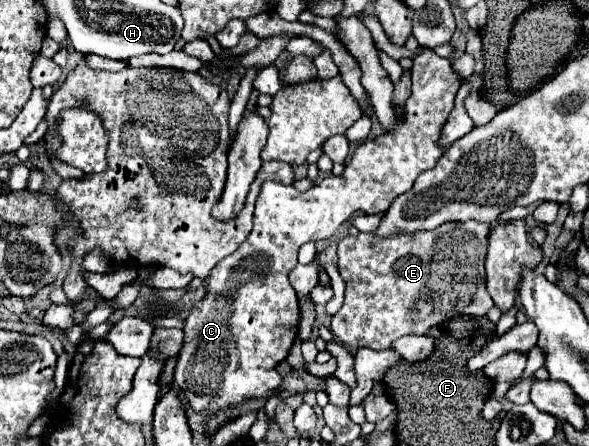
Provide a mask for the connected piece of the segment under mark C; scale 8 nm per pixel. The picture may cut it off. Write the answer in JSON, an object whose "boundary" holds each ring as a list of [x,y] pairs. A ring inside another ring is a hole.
{"boundary":[[[425,50],[413,60],[413,92],[405,102],[405,122],[395,128],[395,132],[383,134],[375,140],[363,142],[351,162],[345,166],[341,176],[327,176],[321,184],[315,184],[307,192],[297,192],[293,186],[283,186],[267,180],[257,196],[253,230],[247,240],[235,250],[231,256],[223,258],[211,272],[209,284],[203,300],[199,300],[191,314],[185,320],[185,340],[177,354],[175,378],[173,382],[179,386],[189,404],[201,414],[213,414],[229,404],[239,404],[247,398],[265,398],[279,384],[281,374],[275,370],[279,362],[283,362],[293,346],[299,324],[299,302],[297,292],[289,282],[289,272],[297,266],[297,252],[305,242],[329,238],[341,224],[345,224],[355,212],[375,214],[385,212],[393,200],[411,190],[417,176],[425,170],[431,170],[441,158],[443,150],[439,148],[441,128],[453,110],[455,94],[457,94],[457,78],[453,74],[451,62],[447,58],[437,56],[433,50]]]}

